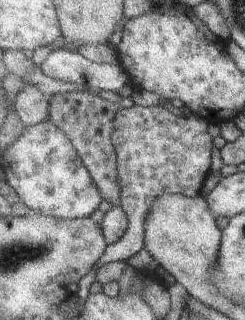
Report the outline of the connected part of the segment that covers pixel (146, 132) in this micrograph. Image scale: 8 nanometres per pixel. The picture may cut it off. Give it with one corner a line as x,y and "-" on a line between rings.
133,105
130,108
120,109
117,112
112,142
118,155
118,176
122,185
122,208
128,215
130,224
121,241
107,247
104,256
100,259
97,268
113,262
126,262
135,257
139,251
145,249
145,224
148,213
158,197
166,193
199,196
204,189
205,180
211,173
211,157
213,157
213,138
207,129
209,122
201,116
189,114
178,116
163,106
143,107

